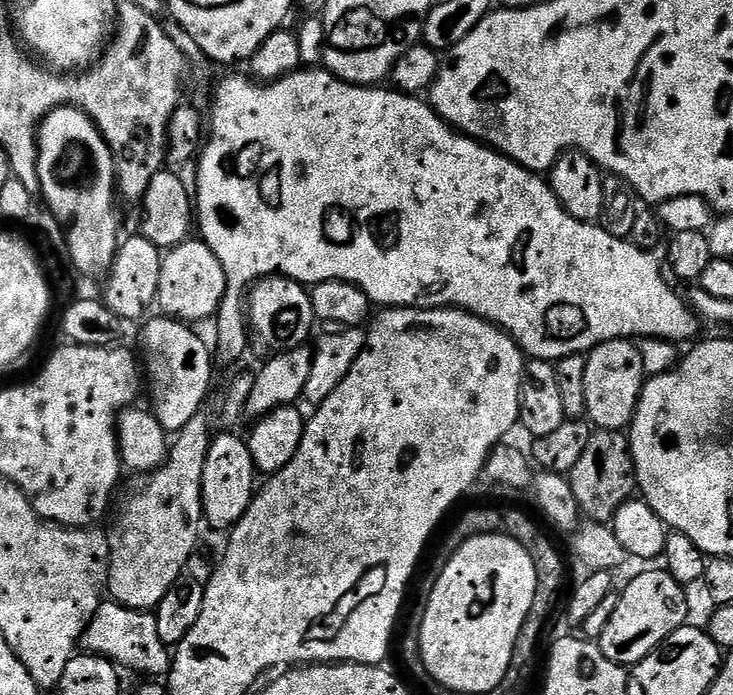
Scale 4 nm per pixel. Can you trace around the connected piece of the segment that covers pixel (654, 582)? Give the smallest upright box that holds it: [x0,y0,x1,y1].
[598,570,688,666]

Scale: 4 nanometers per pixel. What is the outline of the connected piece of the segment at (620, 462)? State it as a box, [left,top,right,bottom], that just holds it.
[570,431,638,522]

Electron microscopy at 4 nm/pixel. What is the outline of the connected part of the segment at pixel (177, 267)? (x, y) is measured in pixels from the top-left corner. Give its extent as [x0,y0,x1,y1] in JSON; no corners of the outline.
[158,238,227,322]

